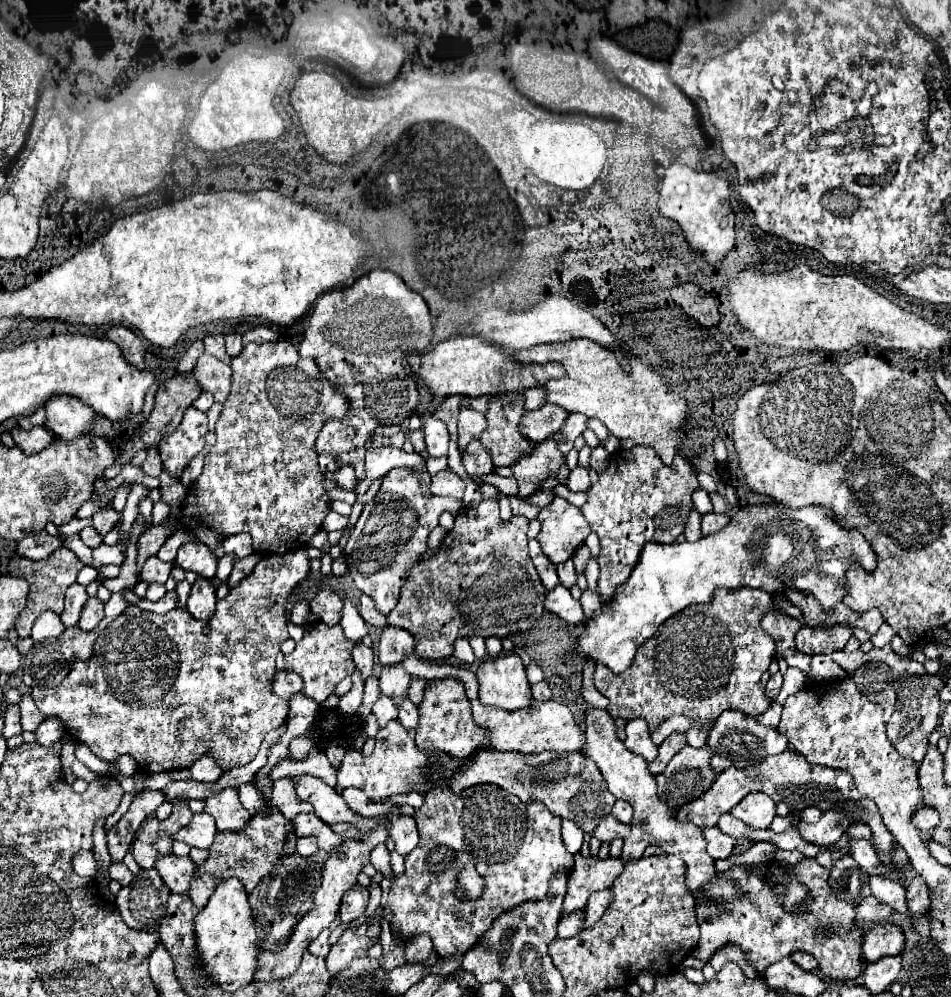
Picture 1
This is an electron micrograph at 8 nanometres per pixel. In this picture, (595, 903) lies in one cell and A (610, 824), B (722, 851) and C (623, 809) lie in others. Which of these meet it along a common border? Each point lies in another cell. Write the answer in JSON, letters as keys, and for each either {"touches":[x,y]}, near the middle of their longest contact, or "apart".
{"A":"apart","B":"apart","C":"apart"}

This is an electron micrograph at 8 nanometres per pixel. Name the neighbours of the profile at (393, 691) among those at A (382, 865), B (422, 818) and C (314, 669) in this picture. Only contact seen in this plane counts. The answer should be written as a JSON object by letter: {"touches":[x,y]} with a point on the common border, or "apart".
{"A":"apart","B":"apart","C":"apart"}

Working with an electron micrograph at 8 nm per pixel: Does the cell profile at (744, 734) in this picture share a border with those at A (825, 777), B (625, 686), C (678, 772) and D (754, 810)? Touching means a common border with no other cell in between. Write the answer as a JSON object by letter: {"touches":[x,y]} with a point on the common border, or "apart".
{"A":{"touches":[752,763]},"B":{"touches":[723,711]},"C":{"touches":[708,759]},"D":"apart"}

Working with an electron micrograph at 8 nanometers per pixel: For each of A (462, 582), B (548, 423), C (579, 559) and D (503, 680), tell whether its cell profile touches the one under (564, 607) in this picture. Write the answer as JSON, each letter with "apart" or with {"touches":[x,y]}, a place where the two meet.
{"A":{"touches":[543,601]},"B":"apart","C":"apart","D":"apart"}

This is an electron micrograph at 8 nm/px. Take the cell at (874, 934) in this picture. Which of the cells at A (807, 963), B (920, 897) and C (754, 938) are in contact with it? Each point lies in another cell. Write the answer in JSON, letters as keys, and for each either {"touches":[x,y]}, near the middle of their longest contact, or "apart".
{"A":"apart","B":"apart","C":{"touches":[860,948]}}

